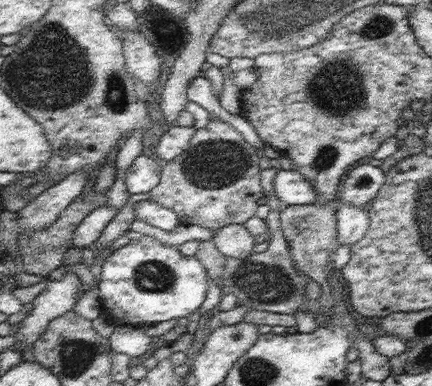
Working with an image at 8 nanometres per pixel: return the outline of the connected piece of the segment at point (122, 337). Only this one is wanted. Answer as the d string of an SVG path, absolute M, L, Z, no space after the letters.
M116 325L111 334L112 350L130 357L144 355L152 346L152 338L146 335L145 325Z

